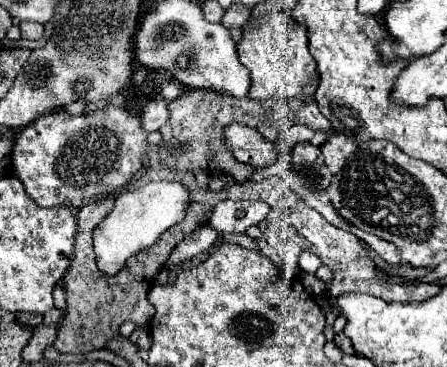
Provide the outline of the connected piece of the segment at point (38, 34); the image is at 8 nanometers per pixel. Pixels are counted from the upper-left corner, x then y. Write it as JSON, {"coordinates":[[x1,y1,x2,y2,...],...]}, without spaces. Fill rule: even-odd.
{"coordinates":[[21,21,21,37,29,41,37,41,43,37,43,25,33,23,33,21]]}

